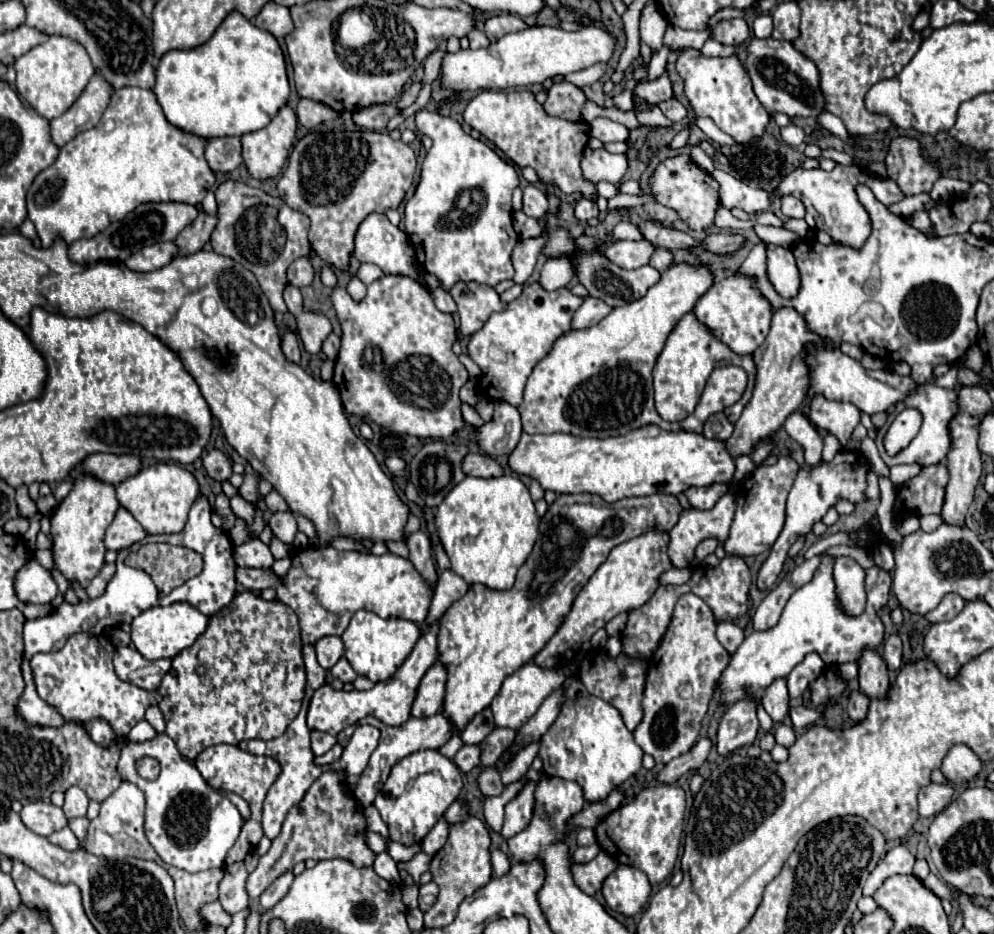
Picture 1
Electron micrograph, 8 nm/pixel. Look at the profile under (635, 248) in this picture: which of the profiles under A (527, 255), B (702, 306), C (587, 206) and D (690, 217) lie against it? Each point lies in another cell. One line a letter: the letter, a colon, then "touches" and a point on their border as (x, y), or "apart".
A: apart
B: apart
C: apart
D: apart

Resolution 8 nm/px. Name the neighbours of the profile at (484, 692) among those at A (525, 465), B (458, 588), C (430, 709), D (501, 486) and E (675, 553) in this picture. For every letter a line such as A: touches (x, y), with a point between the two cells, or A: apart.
A: touches (620, 498)
B: touches (453, 602)
C: touches (444, 684)
D: touches (517, 571)
E: touches (677, 521)

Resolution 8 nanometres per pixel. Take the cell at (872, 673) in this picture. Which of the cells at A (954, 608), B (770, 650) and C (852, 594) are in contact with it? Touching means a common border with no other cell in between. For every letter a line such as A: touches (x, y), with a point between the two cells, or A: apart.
A: apart
B: touches (863, 652)
C: apart

